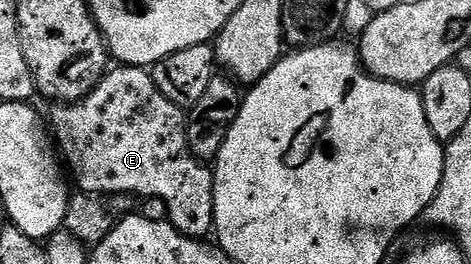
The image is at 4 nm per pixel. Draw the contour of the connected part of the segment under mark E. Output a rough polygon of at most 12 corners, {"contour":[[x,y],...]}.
{"contour":[[121,64],[58,105],[76,189],[167,204],[208,239],[213,172],[186,111]]}

